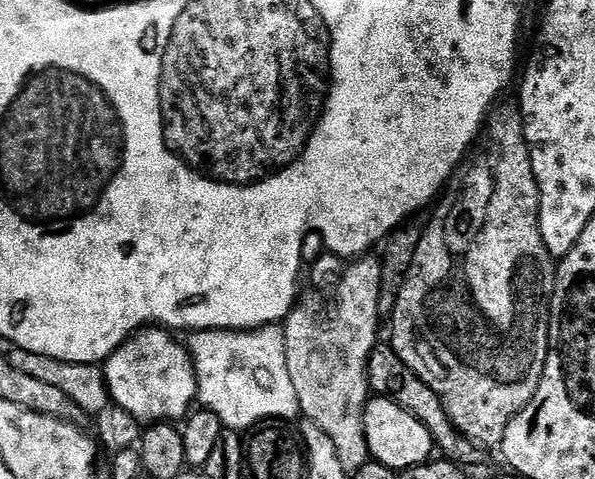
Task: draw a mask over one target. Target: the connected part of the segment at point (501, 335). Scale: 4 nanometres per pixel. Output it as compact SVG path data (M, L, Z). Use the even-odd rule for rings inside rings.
M495 106L490 112L476 146L466 156L458 170L450 176L450 182L444 194L437 200L430 224L422 227L420 245L416 245L416 257L412 257L412 269L408 269L408 277L400 289L394 310L389 316L389 319L391 318L389 346L393 347L400 361L411 373L418 375L420 381L424 381L424 385L428 385L438 394L442 402L442 410L454 423L454 428L464 438L482 449L497 448L501 444L508 425L525 409L528 401L532 401L540 385L550 348L550 298L554 295L556 274L555 260L548 253L544 245L544 237L538 228L538 186L532 169L530 147L526 144L526 134L522 131L522 112L517 106L502 106Z

